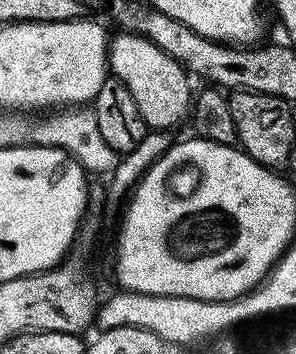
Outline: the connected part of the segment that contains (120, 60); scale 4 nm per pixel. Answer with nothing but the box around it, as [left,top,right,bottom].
[109,33,192,131]

